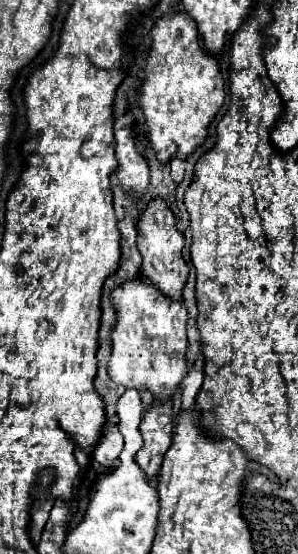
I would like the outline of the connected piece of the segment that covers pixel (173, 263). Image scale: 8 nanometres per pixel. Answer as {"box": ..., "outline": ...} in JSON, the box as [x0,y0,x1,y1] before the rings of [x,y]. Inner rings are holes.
{"box":[137,199,189,299],"outline":[[[153,199],[137,223],[137,247],[143,255],[141,271],[169,299],[181,299],[181,291],[189,277],[189,267],[183,259],[185,237],[181,231],[177,231],[175,223],[177,223],[175,215],[171,213],[169,205],[163,203],[161,199]]]}

